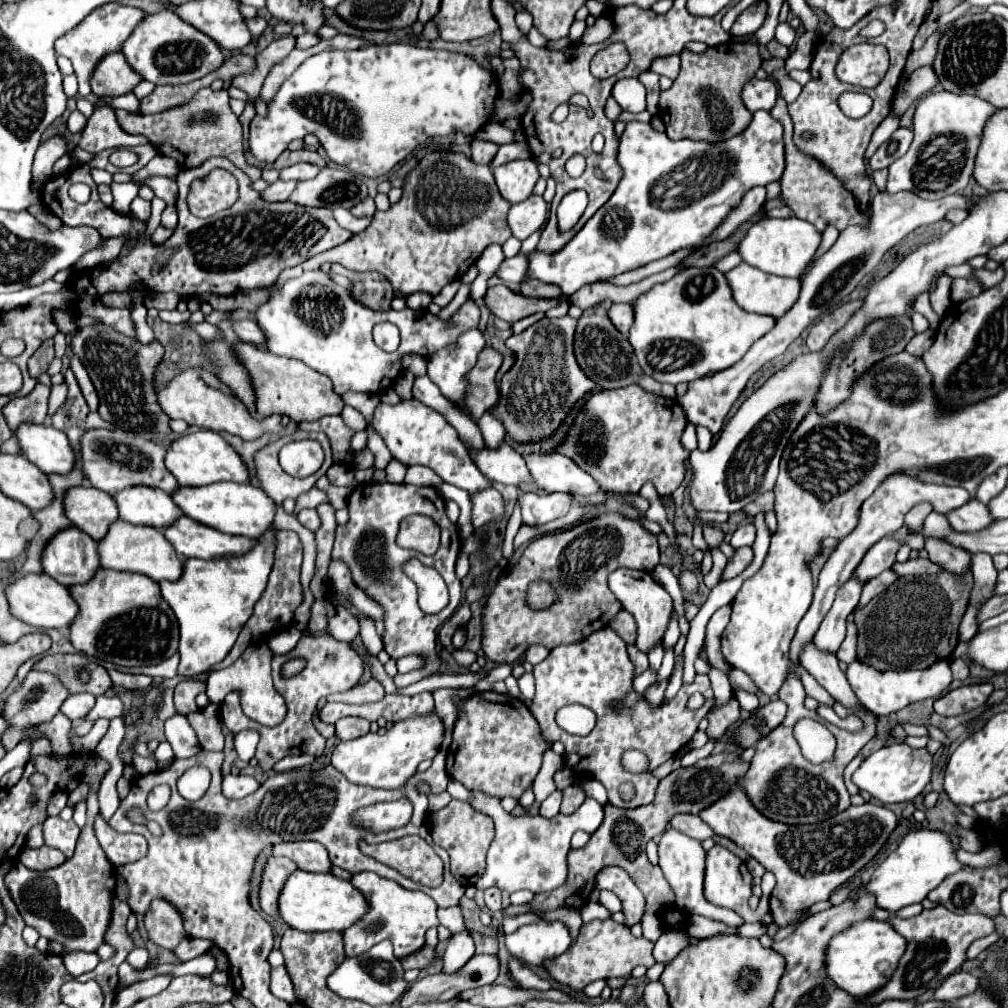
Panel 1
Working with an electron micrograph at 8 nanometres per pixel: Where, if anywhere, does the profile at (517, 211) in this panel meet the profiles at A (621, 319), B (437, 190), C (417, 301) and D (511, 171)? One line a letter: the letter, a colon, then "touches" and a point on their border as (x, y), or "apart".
A: apart
B: touches (507, 220)
C: apart
D: touches (522, 200)

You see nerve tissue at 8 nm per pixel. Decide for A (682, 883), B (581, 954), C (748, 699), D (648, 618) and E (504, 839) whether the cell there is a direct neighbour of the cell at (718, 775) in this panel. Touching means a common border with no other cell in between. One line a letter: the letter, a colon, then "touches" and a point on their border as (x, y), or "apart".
A: touches (667, 882)
B: touches (648, 938)
C: apart
D: apart
E: touches (566, 879)

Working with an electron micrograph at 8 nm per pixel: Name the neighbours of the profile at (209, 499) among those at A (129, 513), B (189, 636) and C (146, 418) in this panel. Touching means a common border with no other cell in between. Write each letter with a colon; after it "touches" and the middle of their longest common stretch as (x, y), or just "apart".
A: touches (177, 505)
B: touches (264, 533)
C: apart

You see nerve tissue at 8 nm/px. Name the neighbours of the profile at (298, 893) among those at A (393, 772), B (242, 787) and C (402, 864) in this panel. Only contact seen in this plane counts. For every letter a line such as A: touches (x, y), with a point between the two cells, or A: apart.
A: apart
B: apart
C: apart

